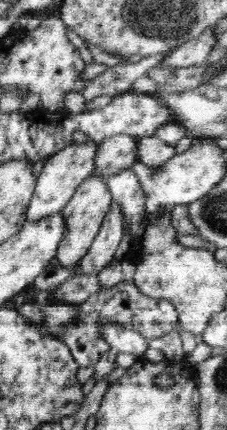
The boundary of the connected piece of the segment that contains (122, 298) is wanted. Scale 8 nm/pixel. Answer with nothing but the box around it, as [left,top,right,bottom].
[58,283,179,367]

